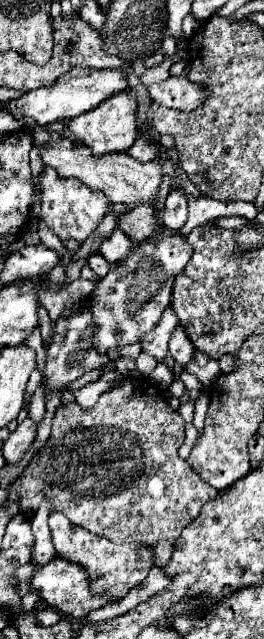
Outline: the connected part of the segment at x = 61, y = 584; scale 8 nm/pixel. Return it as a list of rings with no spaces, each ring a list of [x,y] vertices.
[[[59,556],[53,558],[49,564],[45,564],[43,568],[35,570],[31,586],[41,592],[41,600],[45,604],[49,604],[49,606],[57,608],[59,612],[69,614],[73,618],[85,618],[89,612],[93,612],[97,608],[103,608],[105,604],[111,602],[111,594],[107,594],[107,592],[95,594],[91,590],[89,574],[87,574],[87,570],[81,564],[65,560],[65,558],[59,558]]]

